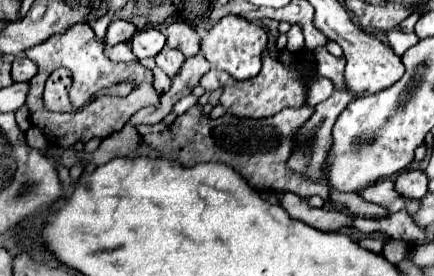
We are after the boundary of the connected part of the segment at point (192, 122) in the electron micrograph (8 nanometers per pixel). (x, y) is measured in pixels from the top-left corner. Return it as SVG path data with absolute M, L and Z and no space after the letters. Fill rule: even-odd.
M200 107L188 109L184 115L176 117L172 125L156 123L156 125L138 125L138 133L146 145L164 153L170 151L176 161L182 165L196 165L200 161L218 161L234 167L252 187L260 189L262 185L270 191L292 191L302 197L320 195L326 203L330 201L330 183L326 175L326 165L322 165L320 181L312 181L292 169L288 169L286 161L294 147L294 135L312 117L314 107L300 107L300 109L284 109L278 115L266 119L240 119L232 115L224 115L220 119L210 119Z

